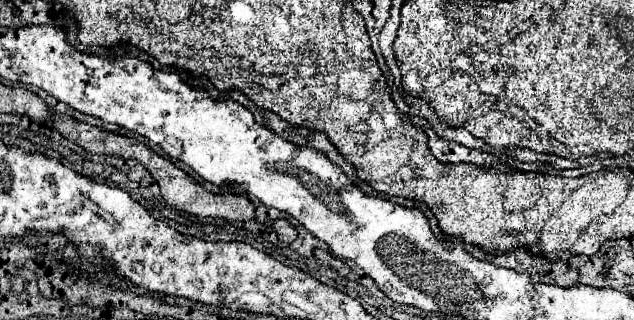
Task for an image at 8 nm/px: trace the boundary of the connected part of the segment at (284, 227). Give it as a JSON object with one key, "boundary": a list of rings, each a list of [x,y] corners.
{"boundary":[[[277,218],[277,220],[273,220],[271,228],[275,230],[275,234],[277,234],[283,242],[293,242],[293,240],[297,238],[297,228],[291,226],[285,218]]]}

